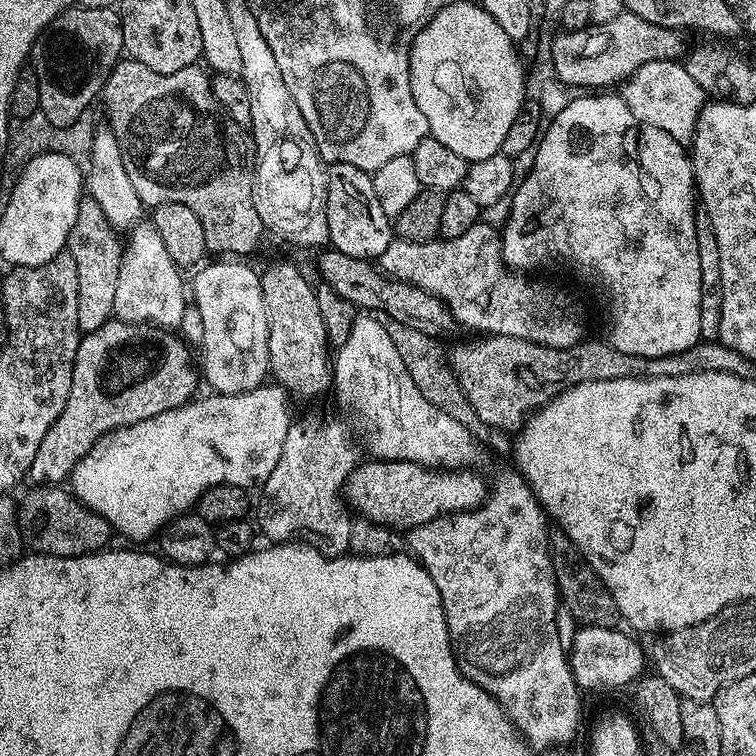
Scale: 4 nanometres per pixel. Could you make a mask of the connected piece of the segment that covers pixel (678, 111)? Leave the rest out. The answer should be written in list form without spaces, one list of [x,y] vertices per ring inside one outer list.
[[[678,60],[646,62],[623,82],[620,95],[639,121],[657,126],[685,146],[692,141],[700,109],[706,103],[706,93],[698,86],[698,82],[686,73],[683,63]]]

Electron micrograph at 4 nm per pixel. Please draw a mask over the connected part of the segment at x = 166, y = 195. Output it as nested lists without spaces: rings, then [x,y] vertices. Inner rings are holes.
[[[131,58],[121,59],[113,66],[112,72],[108,75],[108,81],[104,84],[102,93],[102,104],[108,111],[110,127],[112,133],[118,138],[120,143],[120,153],[122,162],[126,166],[126,174],[130,174],[130,182],[134,190],[138,190],[138,198],[141,205],[155,206],[166,202],[178,202],[182,206],[187,206],[189,210],[194,210],[202,222],[202,230],[206,230],[206,246],[209,253],[229,252],[232,258],[248,258],[248,255],[260,244],[260,235],[265,235],[264,223],[258,218],[254,210],[254,198],[252,197],[252,175],[256,169],[256,146],[252,142],[252,137],[246,131],[245,125],[236,124],[233,120],[226,119],[225,113],[216,102],[216,96],[212,92],[212,81],[209,73],[203,67],[193,66],[186,70],[177,70],[174,74],[158,74],[150,70],[150,66],[142,66],[142,62]]]

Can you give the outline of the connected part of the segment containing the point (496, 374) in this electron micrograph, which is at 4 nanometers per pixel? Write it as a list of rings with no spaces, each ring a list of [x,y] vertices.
[[[485,335],[483,338],[472,338],[469,344],[456,344],[450,354],[450,365],[460,383],[462,394],[469,400],[474,413],[482,422],[489,425],[492,430],[501,428],[504,432],[519,433],[528,417],[538,408],[543,408],[558,394],[567,391],[568,388],[578,386],[582,382],[594,382],[595,380],[613,380],[614,378],[630,378],[631,376],[643,376],[645,378],[678,378],[682,374],[702,374],[703,372],[721,372],[722,374],[734,374],[745,378],[753,375],[753,361],[747,360],[738,350],[720,343],[719,339],[697,340],[694,346],[690,346],[681,352],[666,354],[658,358],[642,358],[634,354],[622,354],[607,339],[591,340],[585,338],[580,343],[569,348],[551,348],[545,344],[535,344],[522,338],[513,336]]]

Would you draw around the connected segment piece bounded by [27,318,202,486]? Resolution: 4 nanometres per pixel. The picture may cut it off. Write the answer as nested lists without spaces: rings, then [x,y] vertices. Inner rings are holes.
[[[107,320],[104,325],[93,332],[85,332],[80,337],[78,354],[74,362],[74,374],[70,382],[70,394],[62,414],[46,430],[46,438],[34,454],[32,467],[28,469],[27,479],[36,486],[49,482],[64,482],[71,477],[74,466],[93,446],[108,432],[116,428],[125,428],[134,422],[154,418],[166,410],[174,410],[187,404],[197,395],[196,383],[201,383],[202,376],[194,365],[188,361],[189,345],[179,335],[168,330],[161,330],[151,324],[127,324],[124,320]]]

